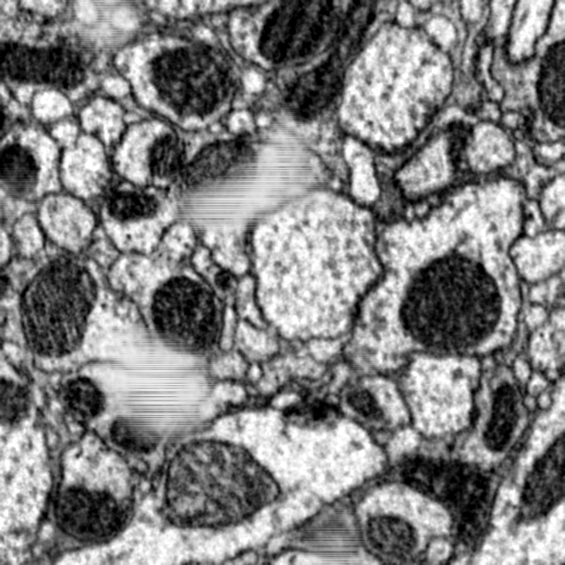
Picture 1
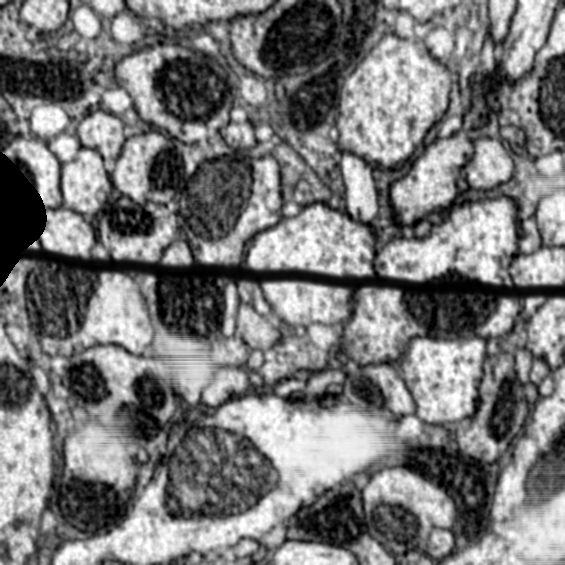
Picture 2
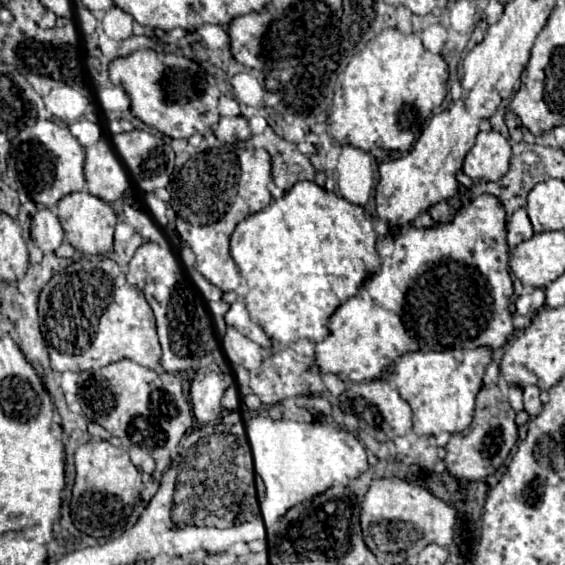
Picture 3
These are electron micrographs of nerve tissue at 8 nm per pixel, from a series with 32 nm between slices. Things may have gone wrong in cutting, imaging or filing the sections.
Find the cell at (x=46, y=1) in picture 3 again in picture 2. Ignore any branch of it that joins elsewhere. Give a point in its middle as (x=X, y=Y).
(x=49, y=10)

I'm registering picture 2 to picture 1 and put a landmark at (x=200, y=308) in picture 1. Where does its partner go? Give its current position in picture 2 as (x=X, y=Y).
(x=202, y=289)

